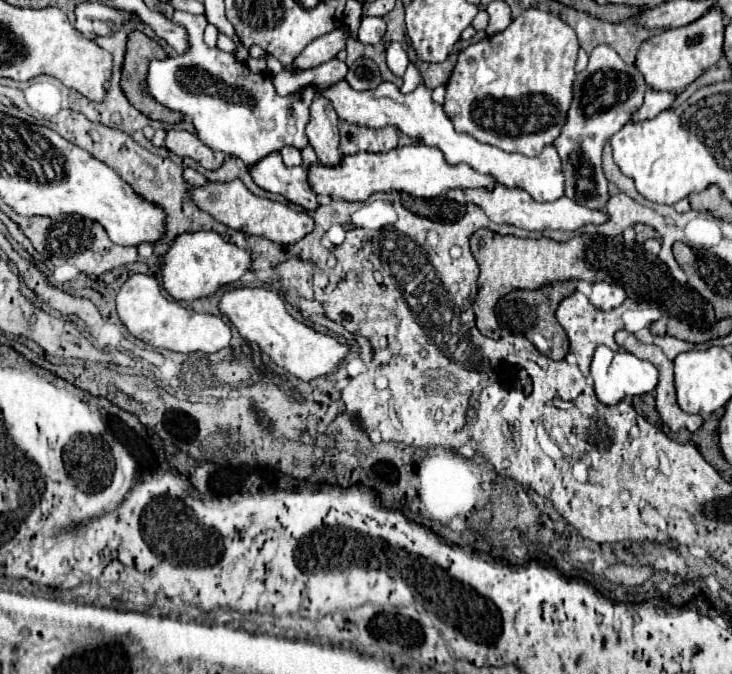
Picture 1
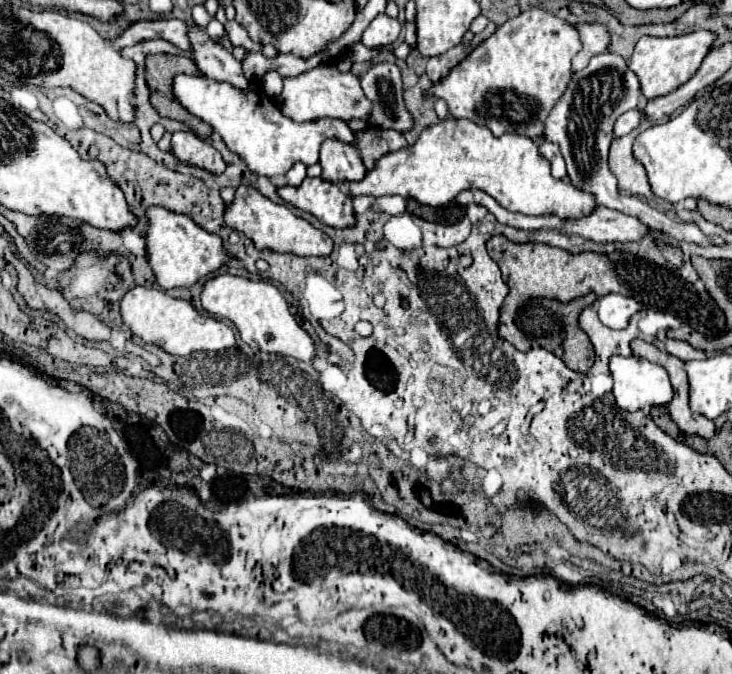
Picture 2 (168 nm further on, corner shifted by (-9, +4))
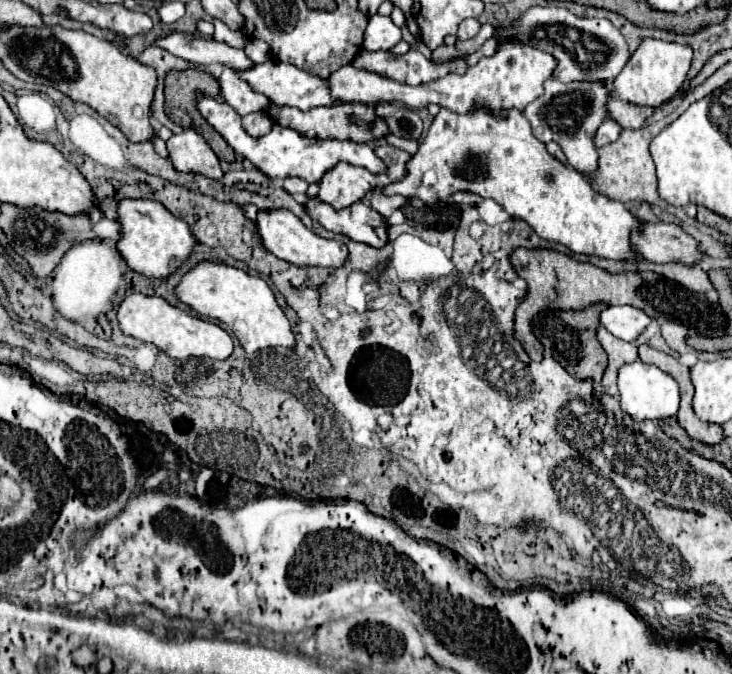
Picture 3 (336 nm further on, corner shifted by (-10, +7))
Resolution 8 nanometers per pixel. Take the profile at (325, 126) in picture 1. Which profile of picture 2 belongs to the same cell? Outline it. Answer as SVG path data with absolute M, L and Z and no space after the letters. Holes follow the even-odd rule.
M335 138L325 140L325 144L321 146L319 164L323 168L321 180L327 180L327 182L363 180L367 172L357 148L343 144Z

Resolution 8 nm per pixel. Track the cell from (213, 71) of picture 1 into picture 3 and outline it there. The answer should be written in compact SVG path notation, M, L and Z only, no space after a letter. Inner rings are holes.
M202 93L196 97L196 103L198 103L198 111L202 113L202 117L228 141L228 145L238 155L248 159L256 169L260 169L264 175L268 175L270 179L302 177L308 183L318 183L322 179L322 173L326 173L326 169L330 169L330 165L334 165L334 161L348 161L356 167L366 167L372 173L384 173L386 171L386 165L382 165L382 161L376 157L374 149L368 143L356 143L350 139L340 141L340 139L306 137L300 131L290 129L290 127L282 127L278 123L272 125L270 133L266 133L262 137L252 137L242 127L242 117L228 103L218 103L214 97L202 95Z

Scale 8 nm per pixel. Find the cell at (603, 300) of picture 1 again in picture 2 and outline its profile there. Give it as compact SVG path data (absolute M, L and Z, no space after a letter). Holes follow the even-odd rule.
M607 294L599 298L599 320L613 330L627 328L633 314L637 314L641 306L627 296L621 294Z

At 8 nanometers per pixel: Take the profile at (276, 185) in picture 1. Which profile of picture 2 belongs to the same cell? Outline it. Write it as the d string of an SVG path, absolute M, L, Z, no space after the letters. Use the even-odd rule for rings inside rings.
M305 178L301 186L297 186L297 188L283 186L283 188L277 190L277 194L285 202L293 204L295 208L313 214L319 222L323 222L327 226L333 226L333 228L349 228L349 226L355 226L353 196L351 196L351 192L345 192L345 186L343 184L331 184L331 182L325 182L321 178Z

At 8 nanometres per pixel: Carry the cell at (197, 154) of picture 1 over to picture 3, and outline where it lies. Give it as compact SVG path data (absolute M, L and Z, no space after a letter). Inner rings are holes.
M184 129L168 141L168 153L174 169L182 173L202 173L210 179L222 179L222 169L216 153L194 129Z

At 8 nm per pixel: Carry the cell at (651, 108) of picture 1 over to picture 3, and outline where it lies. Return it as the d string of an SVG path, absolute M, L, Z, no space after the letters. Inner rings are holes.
M606 119L606 121L598 127L598 133L596 133L596 137L594 137L594 143L596 143L598 147L608 145L608 143L614 143L614 141L618 139L620 131L622 131L622 127L620 127L614 119Z

